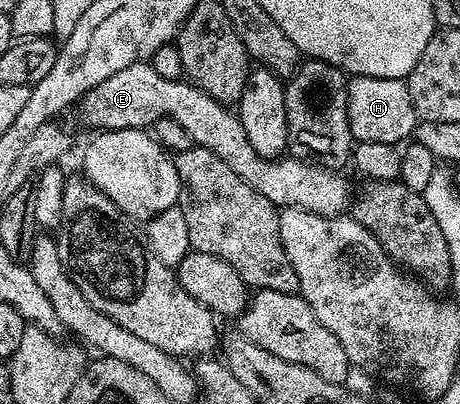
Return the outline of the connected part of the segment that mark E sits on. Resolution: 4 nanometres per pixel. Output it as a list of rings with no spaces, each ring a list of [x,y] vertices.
[[[148,61],[118,69],[114,77],[106,77],[106,81],[94,85],[82,96],[78,109],[80,119],[86,126],[106,131],[127,127],[148,129],[159,119],[178,121],[178,125],[190,133],[195,146],[210,149],[210,153],[222,157],[222,161],[230,165],[230,169],[234,169],[242,181],[258,189],[258,193],[262,193],[262,197],[269,199],[278,209],[302,207],[319,215],[343,215],[354,199],[354,191],[352,195],[339,170],[321,167],[319,163],[307,159],[263,159],[254,153],[254,145],[250,145],[250,137],[246,137],[246,129],[235,110],[214,101],[214,97],[193,83],[184,79],[167,79],[154,73]]]

